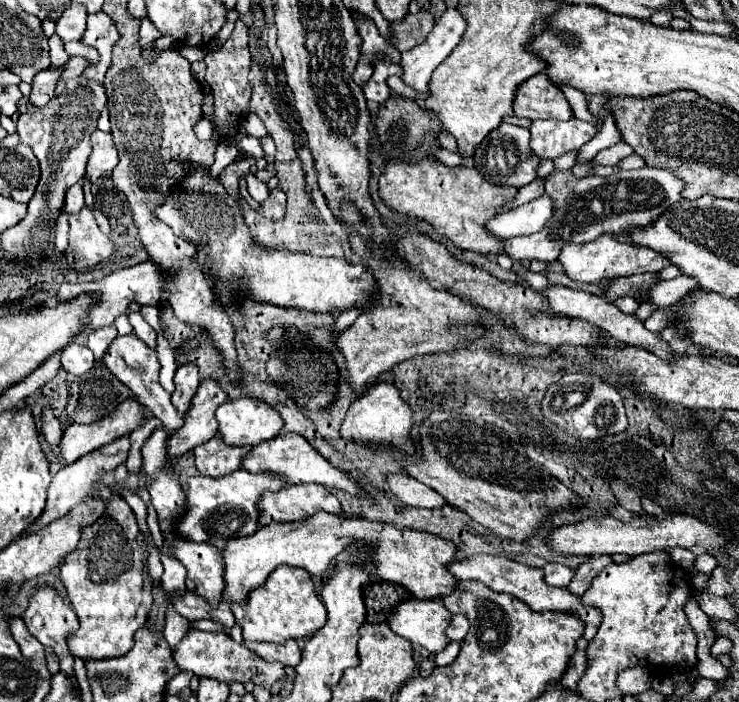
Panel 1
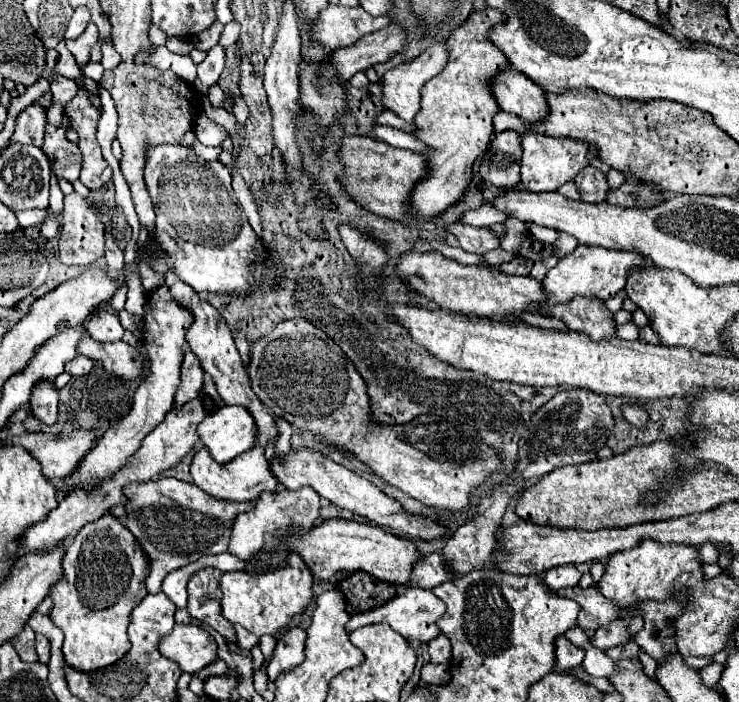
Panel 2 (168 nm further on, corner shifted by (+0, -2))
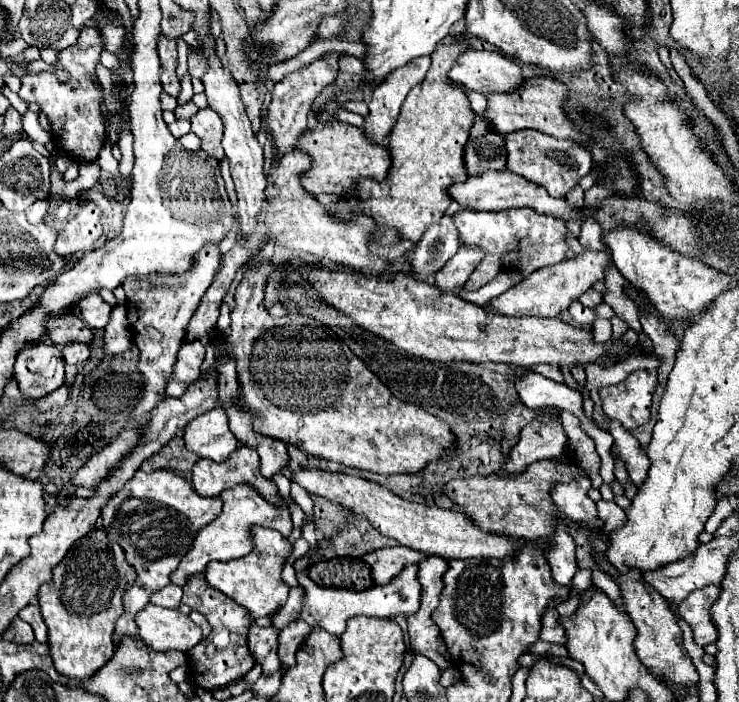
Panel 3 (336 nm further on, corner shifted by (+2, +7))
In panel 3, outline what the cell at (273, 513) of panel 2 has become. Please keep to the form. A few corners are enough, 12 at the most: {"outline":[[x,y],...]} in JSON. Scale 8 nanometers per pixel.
{"outline":[[254,486],[224,490],[220,516],[198,532],[172,584],[212,560],[252,550],[252,526],[292,532],[290,504]]}

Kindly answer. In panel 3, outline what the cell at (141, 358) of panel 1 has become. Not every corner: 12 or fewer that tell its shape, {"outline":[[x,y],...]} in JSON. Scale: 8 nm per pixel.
{"outline":[[76,314],[52,320],[48,338],[54,344],[90,344],[94,330]]}

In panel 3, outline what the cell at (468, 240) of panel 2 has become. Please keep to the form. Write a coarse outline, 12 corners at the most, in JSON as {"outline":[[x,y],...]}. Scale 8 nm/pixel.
{"outline":[[450,216],[432,224],[410,252],[412,272],[434,276],[458,252]]}

